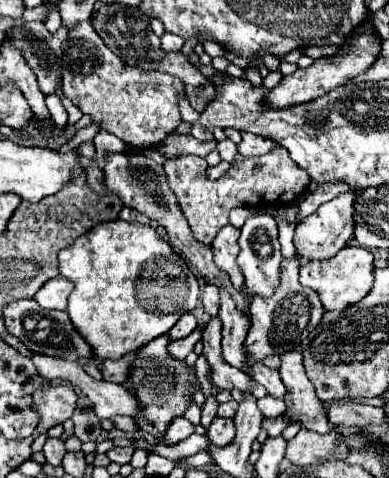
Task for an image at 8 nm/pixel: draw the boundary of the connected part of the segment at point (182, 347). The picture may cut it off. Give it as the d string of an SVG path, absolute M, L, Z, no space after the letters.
M198 327L198 329L192 331L190 335L186 335L184 339L172 341L172 343L170 343L170 355L180 357L180 359L186 359L186 355L194 349L194 345L200 341L200 337L202 337L202 331L200 331L200 327Z

